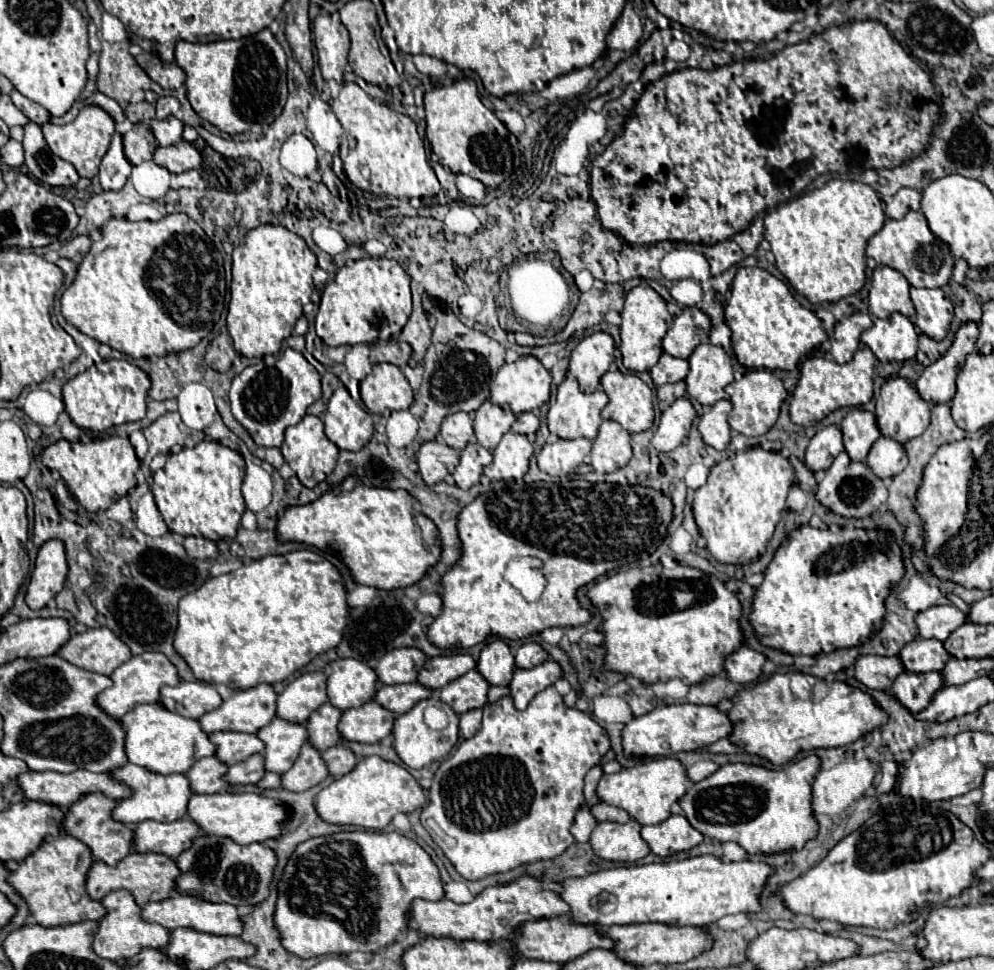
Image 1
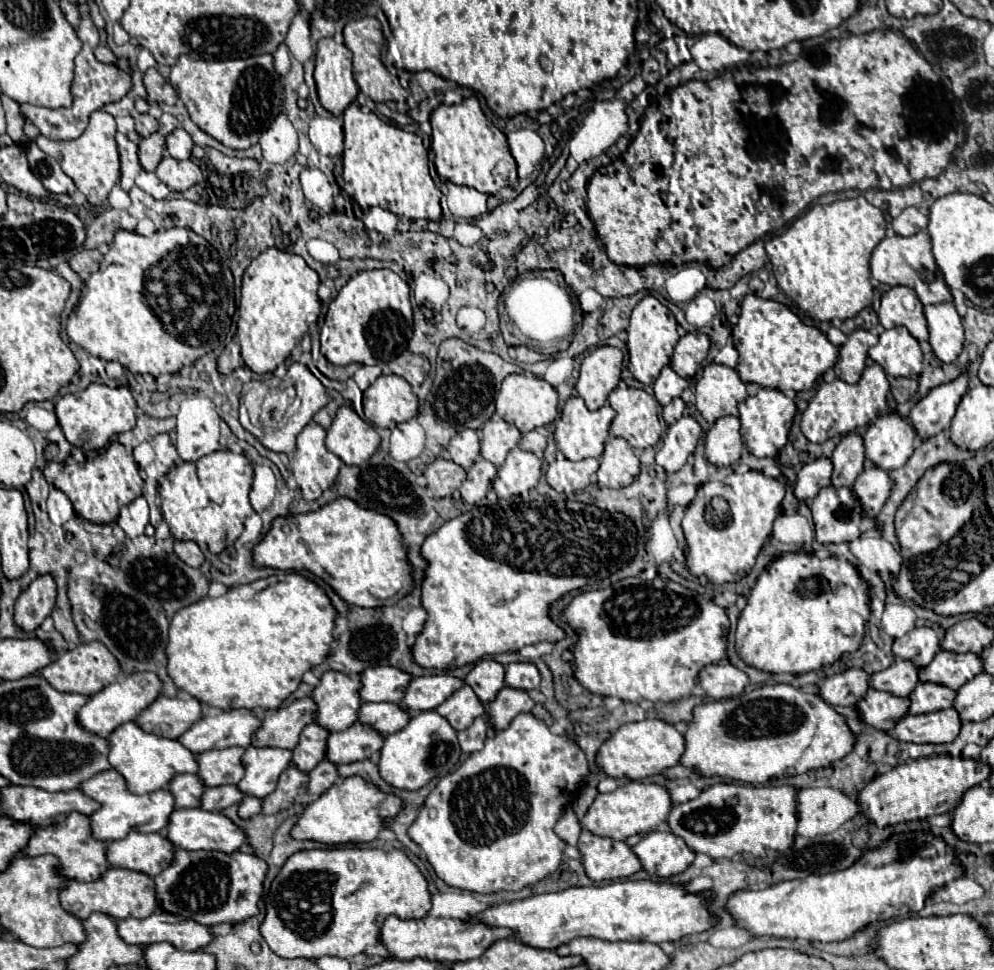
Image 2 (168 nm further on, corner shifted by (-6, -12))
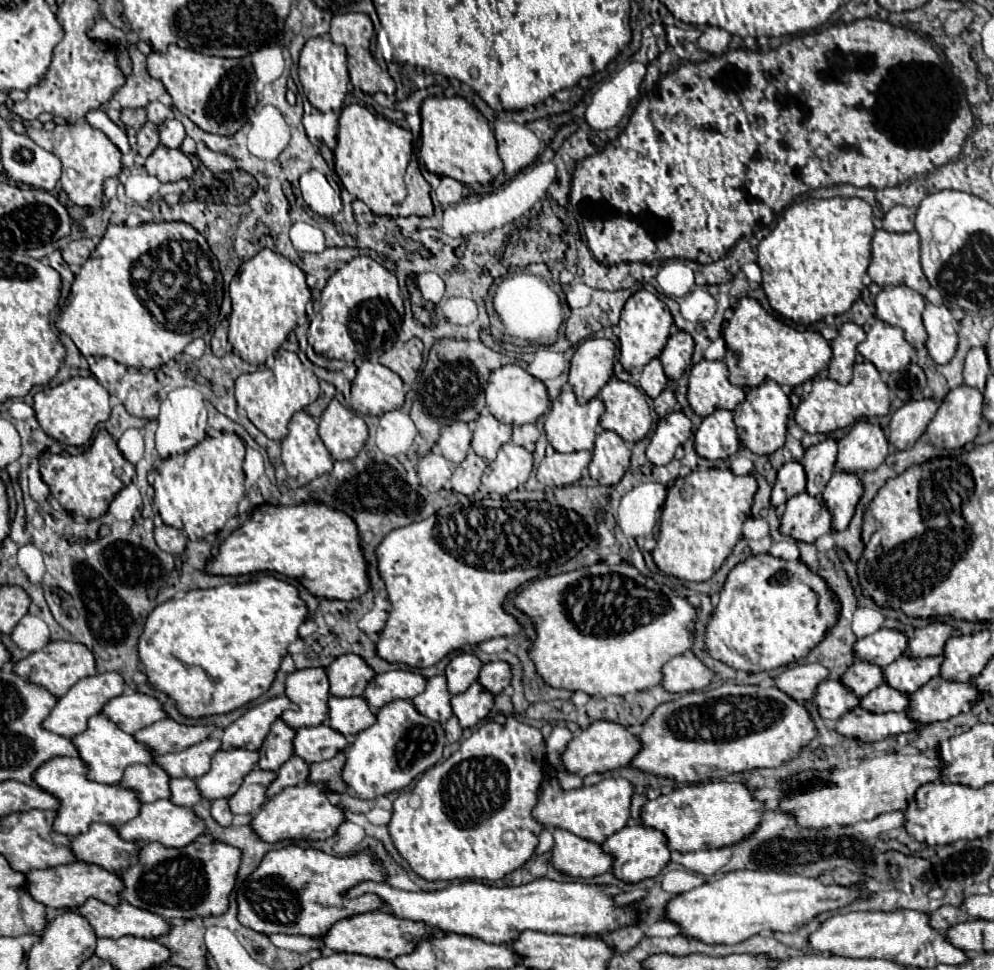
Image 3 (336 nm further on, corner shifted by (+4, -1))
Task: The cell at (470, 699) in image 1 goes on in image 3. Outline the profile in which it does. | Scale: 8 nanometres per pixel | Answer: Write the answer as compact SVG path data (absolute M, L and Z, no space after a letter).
M443 675L431 677L427 681L427 689L413 699L413 705L417 711L433 721L445 723L453 711L451 711L451 693L447 689L447 679Z

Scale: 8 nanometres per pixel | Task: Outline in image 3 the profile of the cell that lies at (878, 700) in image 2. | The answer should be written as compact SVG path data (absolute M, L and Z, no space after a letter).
M827 679L817 687L817 697L813 701L819 707L821 717L827 721L839 721L861 703L861 699L847 685L833 679Z

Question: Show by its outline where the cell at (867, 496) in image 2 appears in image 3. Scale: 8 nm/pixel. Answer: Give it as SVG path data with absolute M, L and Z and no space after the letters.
M835 469L831 481L821 493L829 513L833 513L833 529L845 529L855 513L855 507L863 495L863 483L857 473Z

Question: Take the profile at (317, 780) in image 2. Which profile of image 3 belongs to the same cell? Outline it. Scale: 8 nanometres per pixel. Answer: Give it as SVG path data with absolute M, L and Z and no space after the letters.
M293 755L281 769L279 769L279 777L273 781L273 785L269 785L267 795L275 797L277 793L281 793L285 787L291 785L301 785L307 783L309 779L309 763L297 755Z

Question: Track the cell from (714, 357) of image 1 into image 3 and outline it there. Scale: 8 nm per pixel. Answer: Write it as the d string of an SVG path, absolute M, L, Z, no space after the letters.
M701 359L693 365L689 373L689 391L687 401L691 409L707 417L715 409L735 409L745 399L741 387L735 387L729 381L729 371L725 361L707 361Z

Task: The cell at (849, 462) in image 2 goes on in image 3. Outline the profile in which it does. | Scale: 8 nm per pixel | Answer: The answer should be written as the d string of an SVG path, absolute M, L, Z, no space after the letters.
M827 437L825 441L809 447L801 461L807 473L807 493L821 495L829 483L837 463L837 441Z

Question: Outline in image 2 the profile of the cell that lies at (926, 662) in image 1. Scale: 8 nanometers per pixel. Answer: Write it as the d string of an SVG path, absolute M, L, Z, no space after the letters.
M895 660L889 668L875 672L871 676L871 688L879 692L889 692L893 696L909 696L909 692L919 684L919 668L907 660Z

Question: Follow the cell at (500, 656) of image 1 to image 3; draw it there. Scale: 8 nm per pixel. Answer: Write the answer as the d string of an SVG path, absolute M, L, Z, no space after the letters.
M461 653L455 659L451 659L451 663L445 669L451 695L457 695L469 689L469 685L477 681L481 667L483 663L473 653Z

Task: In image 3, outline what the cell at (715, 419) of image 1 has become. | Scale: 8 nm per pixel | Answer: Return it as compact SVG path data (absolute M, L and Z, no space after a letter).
M717 409L705 417L695 433L695 451L705 459L725 459L737 451L739 439L733 413Z

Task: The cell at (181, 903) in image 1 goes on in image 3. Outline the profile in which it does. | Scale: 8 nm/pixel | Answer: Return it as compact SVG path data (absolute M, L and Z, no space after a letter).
M93 899L81 905L77 911L89 919L99 937L117 939L123 935L133 935L155 939L171 931L171 925L161 915L141 907L133 907L127 901L121 901L121 905L117 907L111 907Z

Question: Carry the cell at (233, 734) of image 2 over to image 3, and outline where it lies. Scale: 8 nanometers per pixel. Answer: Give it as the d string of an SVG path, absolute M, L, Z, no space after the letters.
M165 719L165 721L157 721L157 723L137 731L135 737L137 737L137 741L141 741L149 749L153 749L153 753L165 755L165 753L187 749L187 747L207 739L215 731L217 731L215 725L185 725L185 723L177 723L173 719Z

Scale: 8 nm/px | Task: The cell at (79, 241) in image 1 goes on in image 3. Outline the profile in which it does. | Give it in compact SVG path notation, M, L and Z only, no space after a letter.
M79 239L79 241L71 241L67 247L63 247L61 253L69 265L83 265L93 249L95 249L95 243L91 239Z

